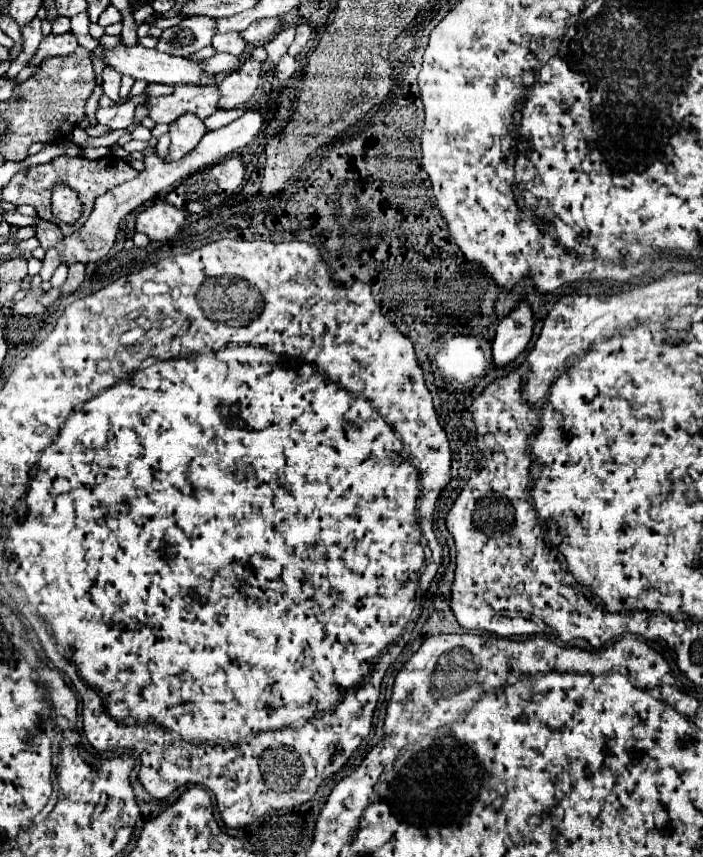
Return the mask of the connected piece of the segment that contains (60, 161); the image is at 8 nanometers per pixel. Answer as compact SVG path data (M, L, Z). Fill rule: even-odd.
M113 154L105 156L105 158L99 158L99 160L87 160L87 158L69 158L69 156L57 156L55 160L47 162L47 164L37 164L37 166L27 166L27 168L21 168L13 178L11 182L3 188L1 196L5 202L13 202L13 204L31 204L33 208L37 208L39 212L39 218L43 220L51 220L55 222L64 236L70 236L75 232L75 228L79 228L81 224L84 224L87 220L87 214L91 212L91 206L95 202L95 198L103 192L107 192L107 188L113 188L113 186L119 186L131 178L135 178L139 172L127 162L127 160L121 160ZM57 184L67 184L71 188L75 188L81 204L83 204L83 214L81 218L77 220L75 226L71 224L65 224L65 222L59 222L59 218L55 218L53 210L51 210L51 194L53 194L53 188Z

